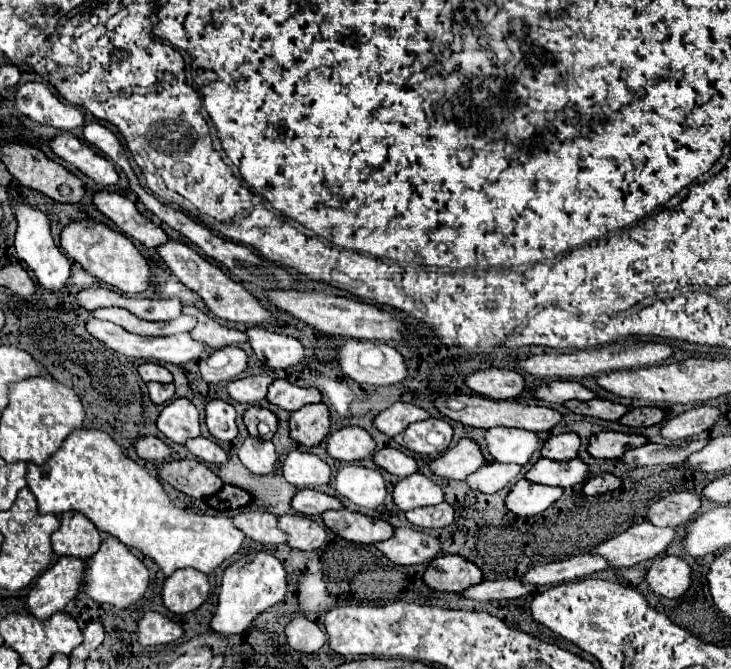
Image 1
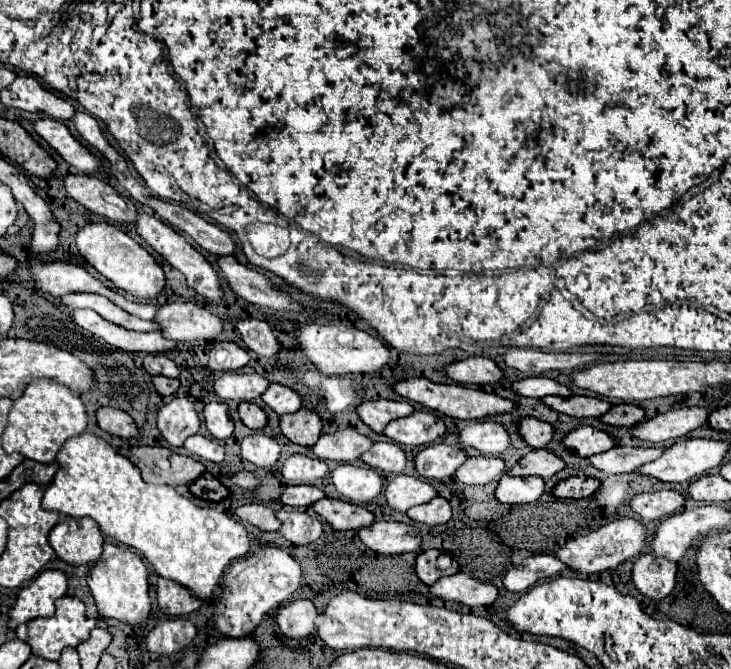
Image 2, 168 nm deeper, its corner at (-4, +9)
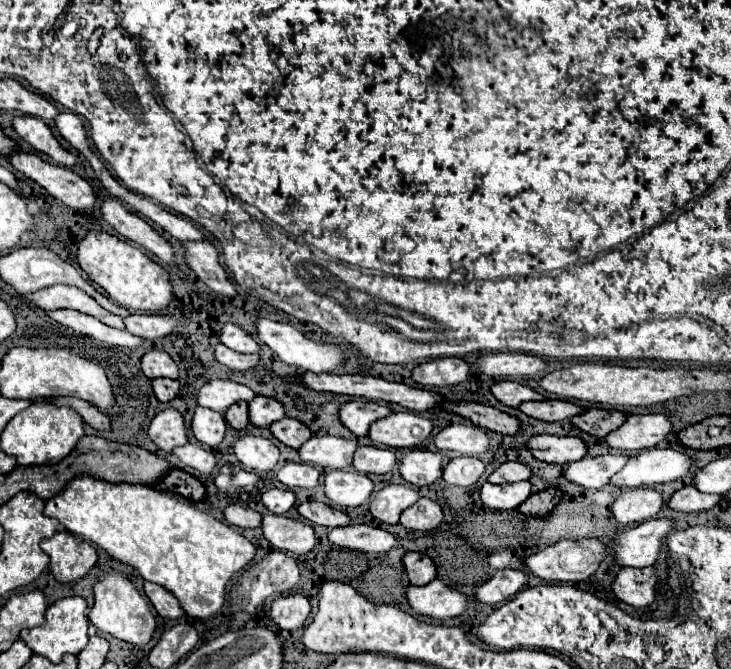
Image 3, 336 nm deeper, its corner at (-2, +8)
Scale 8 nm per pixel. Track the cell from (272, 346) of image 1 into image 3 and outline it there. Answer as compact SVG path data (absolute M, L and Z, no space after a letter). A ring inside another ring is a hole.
M224 324L218 340L228 346L234 352L244 352L244 354L252 354L252 352L260 352L260 346L256 344L256 340L252 336L248 336L240 326L236 324Z

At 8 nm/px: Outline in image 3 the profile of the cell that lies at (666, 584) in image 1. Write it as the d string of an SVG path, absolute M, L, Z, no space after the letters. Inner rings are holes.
M622 568L614 582L612 592L618 600L642 608L654 600L654 586L656 586L656 570L654 568Z

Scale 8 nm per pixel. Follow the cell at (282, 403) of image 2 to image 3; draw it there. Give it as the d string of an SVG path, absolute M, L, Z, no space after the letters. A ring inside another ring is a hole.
M256 396L248 404L248 418L250 418L250 426L264 428L264 426L270 426L272 422L284 418L284 408L280 408L280 404L276 404L276 400L272 400L272 398Z

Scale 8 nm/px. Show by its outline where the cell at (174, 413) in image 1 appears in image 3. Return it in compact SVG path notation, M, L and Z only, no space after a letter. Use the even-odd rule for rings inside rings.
M174 408L158 412L150 422L148 436L164 452L172 452L172 448L184 446L184 442L188 440L186 440L186 426L182 414Z

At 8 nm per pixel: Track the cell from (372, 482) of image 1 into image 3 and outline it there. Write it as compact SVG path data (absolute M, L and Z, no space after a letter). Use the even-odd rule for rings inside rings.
M332 470L324 478L326 498L336 506L362 506L368 502L374 482L360 472Z

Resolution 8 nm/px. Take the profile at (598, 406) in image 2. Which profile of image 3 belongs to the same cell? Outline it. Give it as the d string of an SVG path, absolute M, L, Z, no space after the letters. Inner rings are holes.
M542 400L542 402L522 402L518 406L526 416L542 422L558 422L572 416L578 416L582 408L568 400Z

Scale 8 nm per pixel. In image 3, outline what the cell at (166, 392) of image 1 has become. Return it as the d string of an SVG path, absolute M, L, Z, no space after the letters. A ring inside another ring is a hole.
M156 378L152 382L154 394L160 402L170 402L176 394L178 394L178 380L170 380L170 378Z

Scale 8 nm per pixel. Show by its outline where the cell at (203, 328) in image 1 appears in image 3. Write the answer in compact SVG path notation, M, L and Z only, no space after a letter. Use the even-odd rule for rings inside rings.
M130 314L124 318L124 324L130 334L144 340L154 340L170 334L176 326L180 326L180 320L160 314Z

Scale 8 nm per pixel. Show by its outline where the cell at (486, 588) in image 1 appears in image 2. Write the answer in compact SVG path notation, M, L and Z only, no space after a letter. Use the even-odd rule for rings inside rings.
M466 573L442 577L442 579L438 579L438 583L434 583L430 587L430 591L432 591L432 595L442 597L444 601L458 601L468 607L490 605L496 601L496 597L500 593L498 587L494 587L492 583L482 583Z

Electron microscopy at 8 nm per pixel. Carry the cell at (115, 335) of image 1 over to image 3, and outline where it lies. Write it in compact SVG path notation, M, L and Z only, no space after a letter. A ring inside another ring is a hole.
M52 310L52 312L46 312L46 314L52 320L56 320L58 324L68 326L74 332L84 334L84 336L90 336L90 338L96 338L100 342L108 342L108 344L122 346L122 348L136 348L136 346L140 346L144 342L144 340L140 340L138 336L132 336L126 330L110 328L110 326L102 324L100 320L96 320L94 316L80 314L76 310Z

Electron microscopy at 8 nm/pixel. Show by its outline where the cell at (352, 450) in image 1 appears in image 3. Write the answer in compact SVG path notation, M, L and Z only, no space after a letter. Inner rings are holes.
M312 436L300 450L300 460L312 466L344 470L352 464L354 450L358 448L356 440L336 438L336 436Z

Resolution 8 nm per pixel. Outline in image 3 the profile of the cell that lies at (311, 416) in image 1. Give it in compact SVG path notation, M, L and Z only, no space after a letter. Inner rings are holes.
M282 418L280 422L270 424L270 432L276 440L280 440L282 444L294 450L298 450L312 436L308 426L304 426L300 420L294 420L294 418Z

